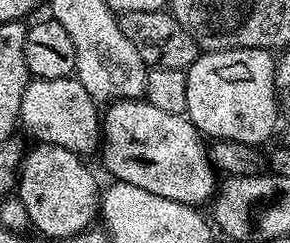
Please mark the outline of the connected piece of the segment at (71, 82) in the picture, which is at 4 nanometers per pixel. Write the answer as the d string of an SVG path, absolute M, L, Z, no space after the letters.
M77 77L64 79L31 78L24 89L22 98L21 126L27 127L38 143L60 145L79 157L87 157L100 147L100 107L99 104L80 85Z

